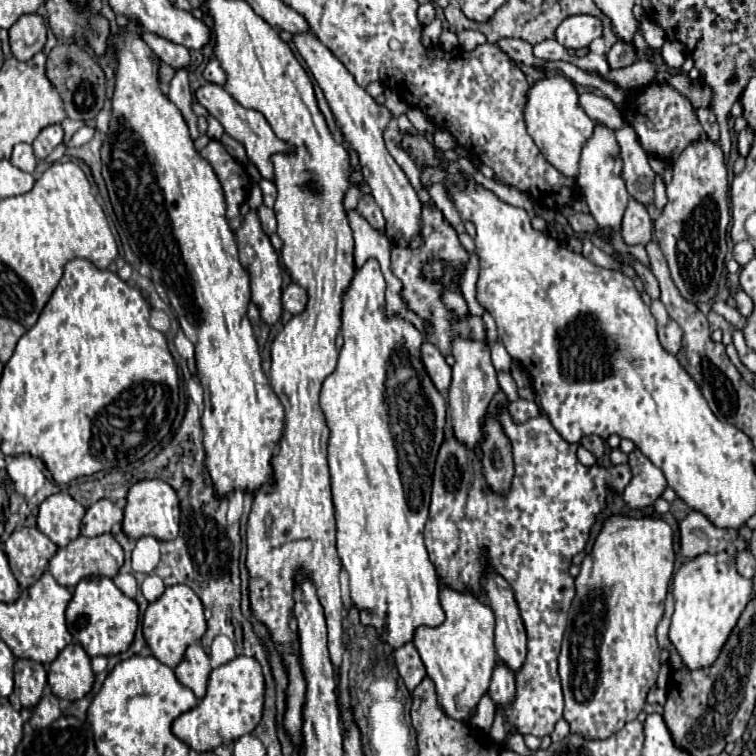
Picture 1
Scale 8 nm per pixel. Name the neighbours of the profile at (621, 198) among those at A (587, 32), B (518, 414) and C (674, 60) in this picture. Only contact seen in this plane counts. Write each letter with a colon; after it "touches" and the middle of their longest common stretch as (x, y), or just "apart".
A: apart
B: apart
C: apart

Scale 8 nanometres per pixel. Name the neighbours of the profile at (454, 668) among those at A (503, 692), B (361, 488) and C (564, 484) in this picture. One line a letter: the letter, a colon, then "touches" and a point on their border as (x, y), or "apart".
A: touches (491, 674)
B: touches (442, 610)
C: touches (461, 590)

